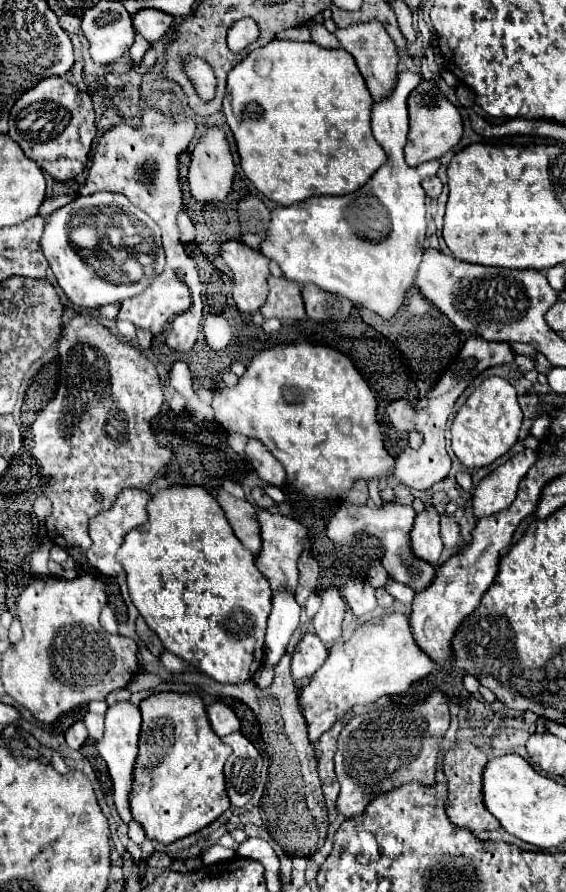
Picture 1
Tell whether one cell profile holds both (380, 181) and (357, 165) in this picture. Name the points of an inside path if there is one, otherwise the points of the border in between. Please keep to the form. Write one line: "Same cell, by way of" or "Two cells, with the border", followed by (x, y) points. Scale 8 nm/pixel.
Two cells, with the border (331, 195), (347, 195), (357, 191), (386, 163), (386, 152), (380, 143), (376, 141), (372, 129)

